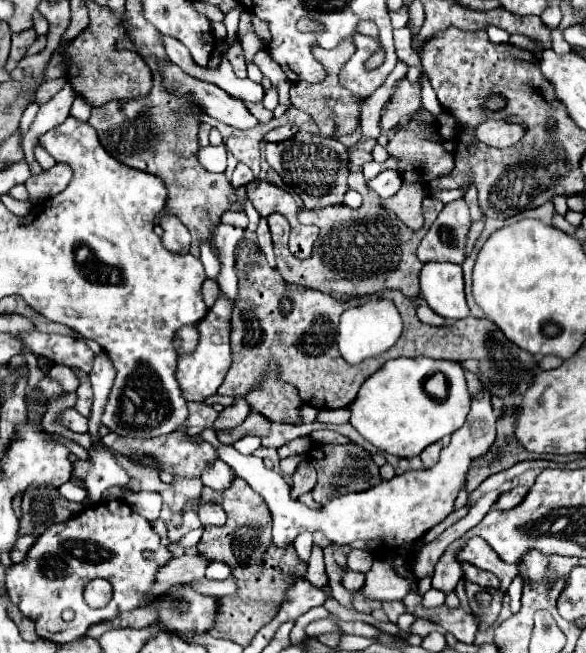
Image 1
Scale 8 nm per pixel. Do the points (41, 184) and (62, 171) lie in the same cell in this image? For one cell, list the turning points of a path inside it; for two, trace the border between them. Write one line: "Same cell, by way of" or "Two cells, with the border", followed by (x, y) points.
Same cell, by way of (52, 176)

